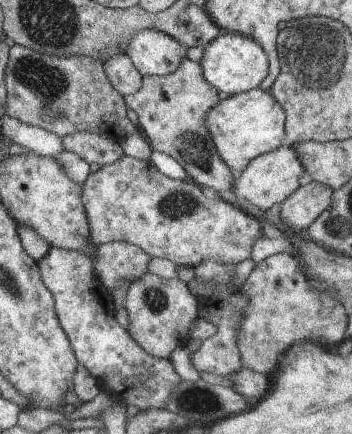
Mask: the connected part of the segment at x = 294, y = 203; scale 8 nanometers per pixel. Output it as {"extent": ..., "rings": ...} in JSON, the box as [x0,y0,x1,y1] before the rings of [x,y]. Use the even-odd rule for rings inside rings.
{"extent":[279,180,335,230],"rings":[[[312,180],[282,202],[279,218],[291,229],[308,230],[331,205],[335,189]]]}

